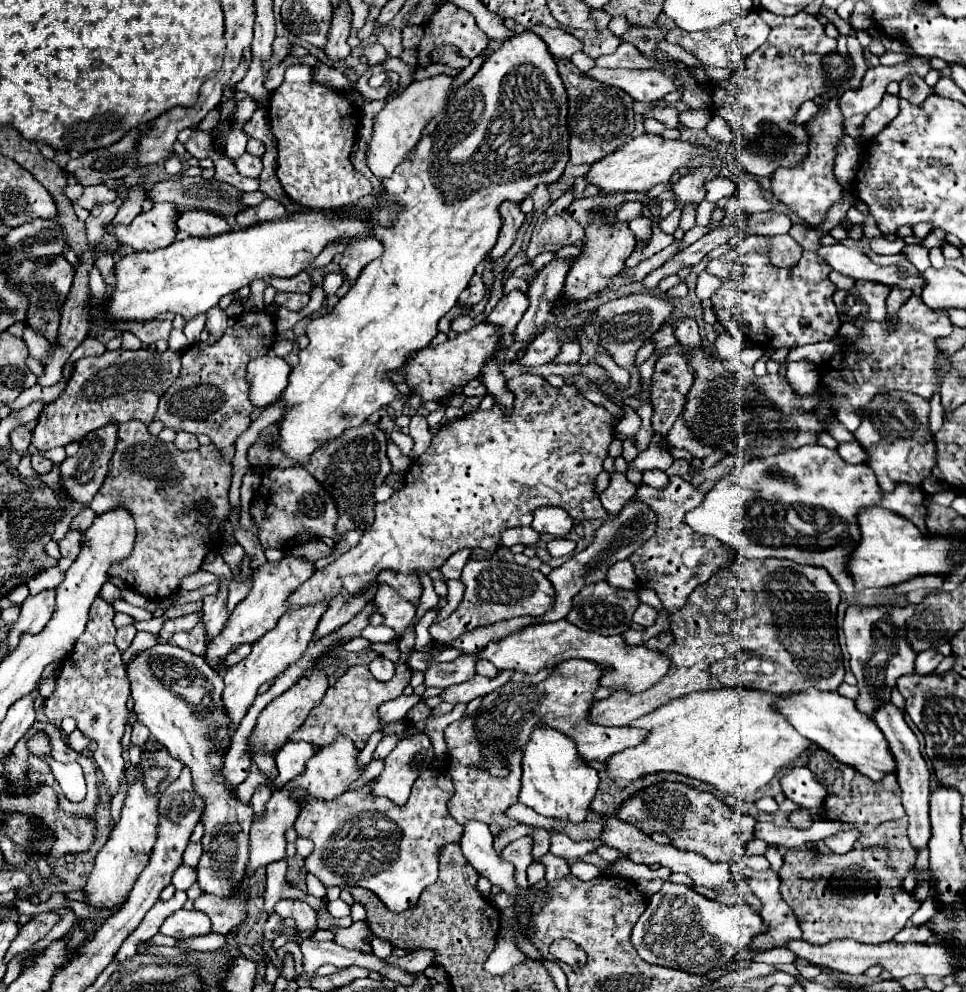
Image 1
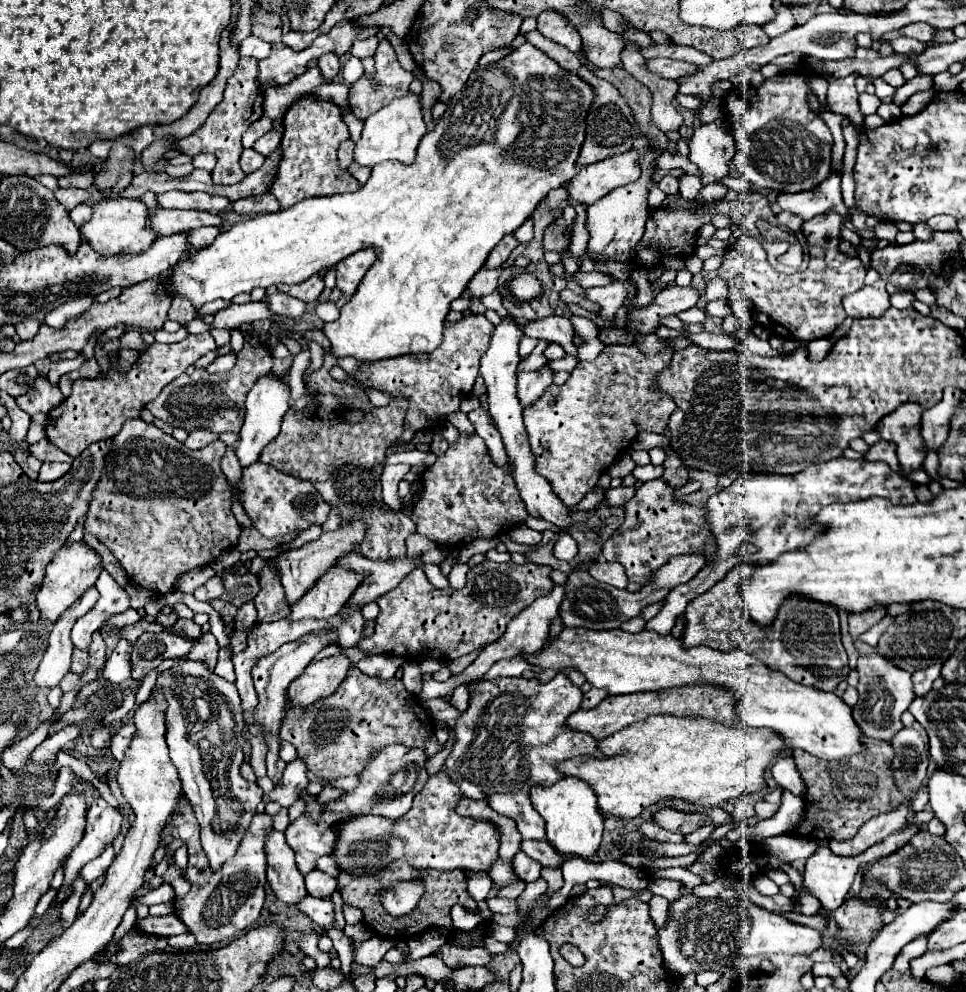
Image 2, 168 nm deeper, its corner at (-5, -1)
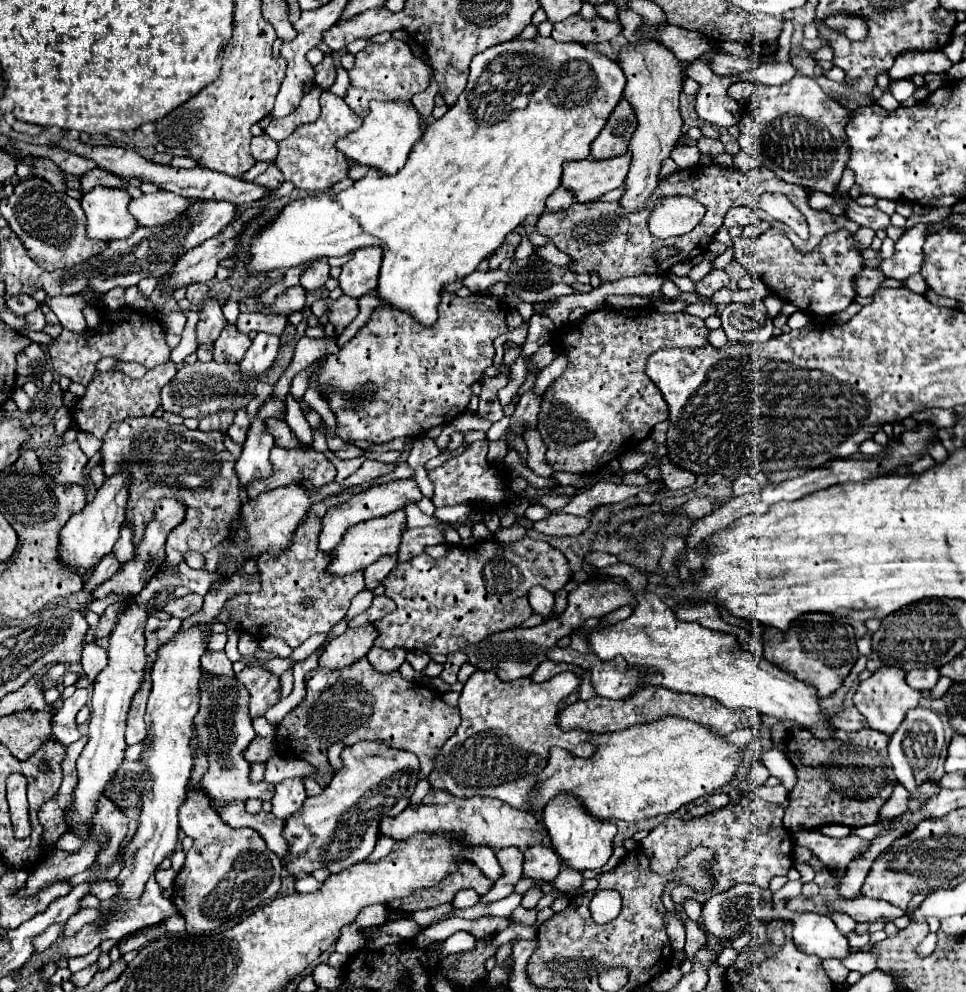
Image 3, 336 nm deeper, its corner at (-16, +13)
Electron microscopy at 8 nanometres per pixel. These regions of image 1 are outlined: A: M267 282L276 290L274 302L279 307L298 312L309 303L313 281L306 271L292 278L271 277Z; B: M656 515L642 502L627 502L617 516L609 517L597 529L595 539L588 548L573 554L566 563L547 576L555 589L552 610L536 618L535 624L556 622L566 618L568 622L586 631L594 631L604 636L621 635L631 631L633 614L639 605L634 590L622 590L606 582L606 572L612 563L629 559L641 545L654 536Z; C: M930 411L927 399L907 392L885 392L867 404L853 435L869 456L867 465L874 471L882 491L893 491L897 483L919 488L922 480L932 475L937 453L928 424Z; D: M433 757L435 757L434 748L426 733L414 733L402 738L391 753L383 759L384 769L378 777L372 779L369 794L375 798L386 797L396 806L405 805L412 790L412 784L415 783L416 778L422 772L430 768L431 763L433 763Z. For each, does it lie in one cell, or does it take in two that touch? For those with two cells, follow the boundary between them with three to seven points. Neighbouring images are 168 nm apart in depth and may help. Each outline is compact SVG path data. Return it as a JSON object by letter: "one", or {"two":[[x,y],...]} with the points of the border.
{"A":{"two":[[276,292],[295,291],[308,294]]},"B":{"two":[[604,580],[586,584],[571,599],[571,606],[566,617]]},"C":"one","D":"one"}

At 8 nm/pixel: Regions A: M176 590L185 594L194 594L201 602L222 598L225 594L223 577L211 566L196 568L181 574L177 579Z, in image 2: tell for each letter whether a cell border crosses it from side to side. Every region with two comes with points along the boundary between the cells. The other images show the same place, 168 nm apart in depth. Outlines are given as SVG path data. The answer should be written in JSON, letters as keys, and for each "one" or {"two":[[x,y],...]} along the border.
{"A":{"two":[[218,574],[213,575],[203,583],[194,592],[195,594]]}}

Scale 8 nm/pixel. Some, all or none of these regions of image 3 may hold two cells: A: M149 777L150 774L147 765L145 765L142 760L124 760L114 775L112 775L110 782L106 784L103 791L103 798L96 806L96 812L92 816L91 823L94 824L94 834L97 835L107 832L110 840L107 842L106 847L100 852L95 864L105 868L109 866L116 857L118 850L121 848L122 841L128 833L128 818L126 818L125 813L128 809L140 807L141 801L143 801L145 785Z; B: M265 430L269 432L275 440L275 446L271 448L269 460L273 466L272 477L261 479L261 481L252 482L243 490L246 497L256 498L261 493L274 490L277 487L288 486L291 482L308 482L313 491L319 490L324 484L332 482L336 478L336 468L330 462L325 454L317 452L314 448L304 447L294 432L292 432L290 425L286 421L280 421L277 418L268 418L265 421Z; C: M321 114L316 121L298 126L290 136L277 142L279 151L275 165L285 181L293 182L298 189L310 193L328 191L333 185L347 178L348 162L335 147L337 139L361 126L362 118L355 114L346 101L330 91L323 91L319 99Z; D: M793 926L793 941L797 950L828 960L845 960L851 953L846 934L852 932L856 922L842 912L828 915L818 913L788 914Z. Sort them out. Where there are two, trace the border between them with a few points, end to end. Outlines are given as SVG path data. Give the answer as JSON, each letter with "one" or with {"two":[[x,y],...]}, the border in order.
{"A":{"two":[[103,797],[105,796],[125,812]]},"B":{"two":[[275,445],[287,448],[305,447]]},"C":"one","D":{"two":[[826,915],[837,929],[845,935]]}}

